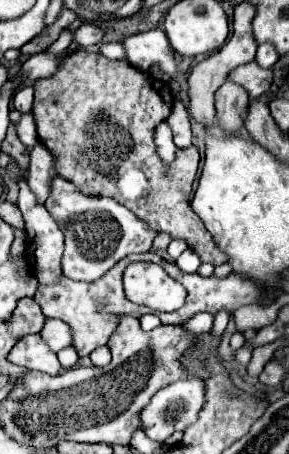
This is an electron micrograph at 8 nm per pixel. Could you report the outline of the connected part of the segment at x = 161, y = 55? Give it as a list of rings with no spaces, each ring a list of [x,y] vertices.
[[[158,28],[128,36],[124,40],[124,48],[126,48],[128,62],[134,68],[140,68],[140,70],[146,72],[146,70],[150,70],[150,66],[158,64],[160,70],[164,74],[168,74],[168,84],[174,84],[174,82],[178,84],[178,90],[172,90],[174,98],[188,104],[188,100],[190,100],[188,90],[184,94],[184,86],[180,84],[182,74],[180,74],[180,70],[176,66],[176,60],[174,60],[174,54],[170,50],[167,36],[161,29]]]

